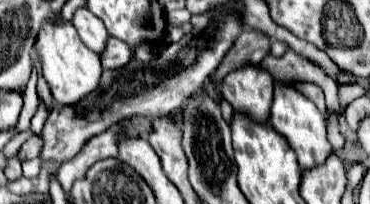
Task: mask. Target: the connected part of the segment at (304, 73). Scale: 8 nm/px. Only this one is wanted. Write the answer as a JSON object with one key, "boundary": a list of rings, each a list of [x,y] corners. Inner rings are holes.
{"boundary":[[[287,51],[283,57],[273,57],[273,55],[267,55],[261,63],[265,69],[271,71],[271,75],[275,79],[301,79],[305,83],[315,83],[319,85],[323,91],[325,91],[325,101],[331,103],[333,109],[339,107],[339,101],[337,101],[337,83],[327,77],[317,65],[313,65],[309,59],[301,57],[299,53],[295,51]]]}

